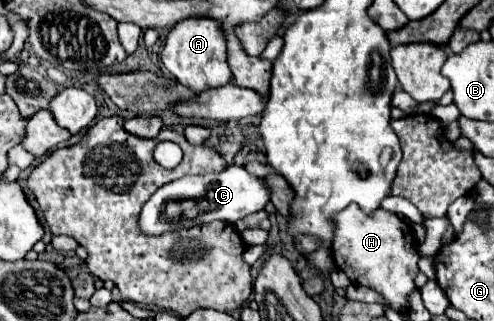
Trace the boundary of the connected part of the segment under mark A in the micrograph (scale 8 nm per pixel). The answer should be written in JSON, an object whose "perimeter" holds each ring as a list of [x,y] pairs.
{"perimeter":[[[186,18],[184,22],[178,22],[178,26],[168,32],[160,58],[168,72],[172,72],[178,82],[192,88],[196,94],[232,80],[224,46],[224,26],[210,18]]]}

